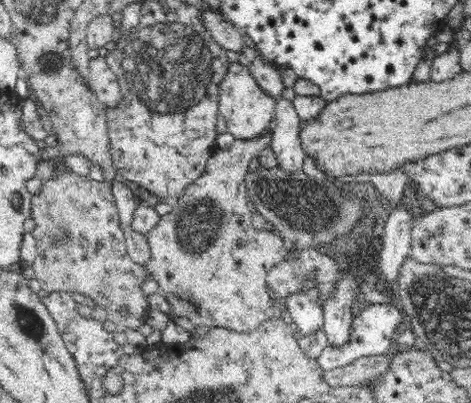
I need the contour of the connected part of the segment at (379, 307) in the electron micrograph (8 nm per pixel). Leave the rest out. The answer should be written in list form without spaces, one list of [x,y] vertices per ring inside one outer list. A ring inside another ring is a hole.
[[[397,303],[371,304],[360,314],[354,316],[349,341],[341,346],[341,349],[334,349],[333,346],[326,346],[320,357],[315,360],[321,369],[330,371],[336,367],[349,365],[357,359],[371,355],[386,355],[394,351],[395,341],[393,335],[403,323],[403,310]]]

